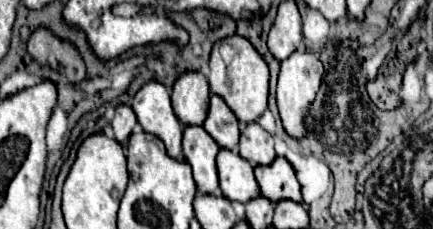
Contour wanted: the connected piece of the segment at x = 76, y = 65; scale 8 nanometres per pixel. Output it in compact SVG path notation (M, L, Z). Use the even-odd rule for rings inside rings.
M36 28L28 40L30 56L40 64L54 68L62 66L72 84L80 84L86 78L86 64L80 50L70 40L58 38L50 28Z

